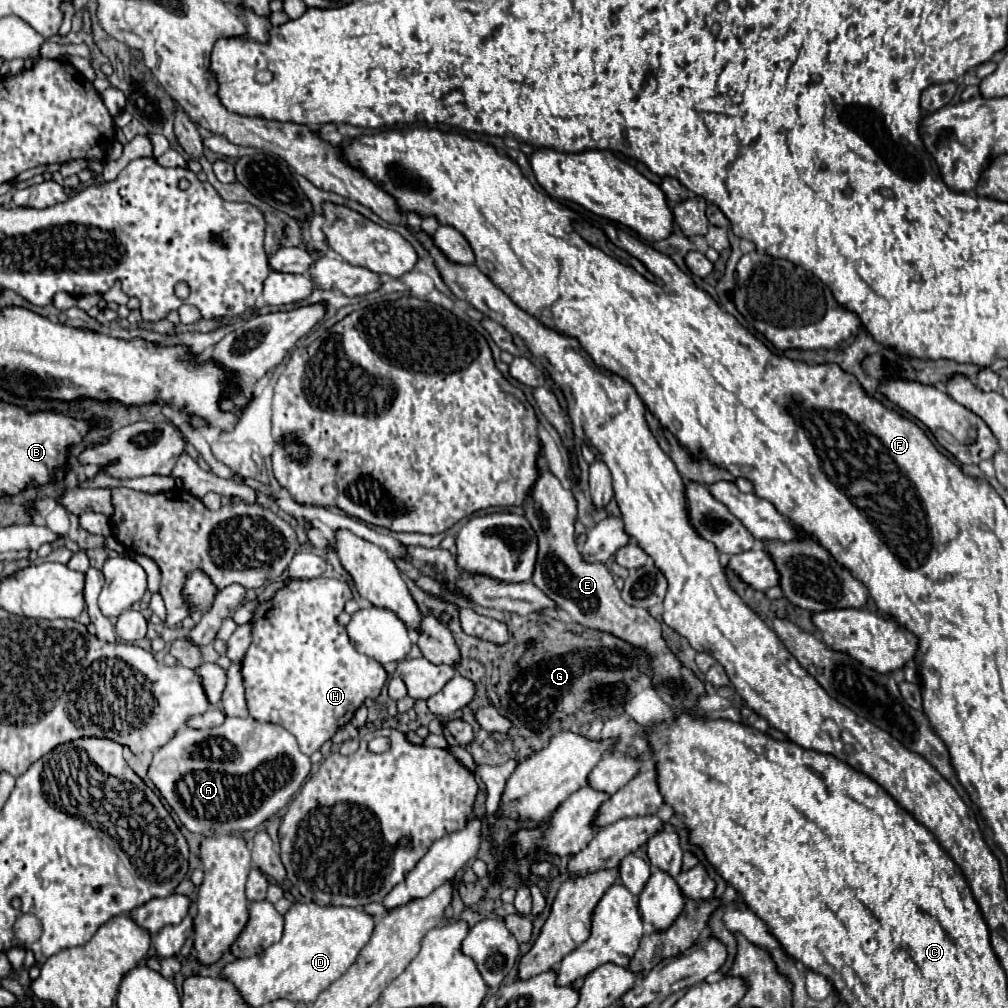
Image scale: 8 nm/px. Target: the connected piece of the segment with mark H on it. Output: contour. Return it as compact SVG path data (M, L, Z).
M324 576L314 580L290 580L286 586L276 590L270 600L260 602L250 620L252 644L242 660L242 678L250 716L260 722L272 722L286 728L298 740L300 750L308 756L320 750L320 746L330 740L338 728L348 724L366 698L378 698L388 682L384 666L360 654L352 646L346 626L338 624L338 614L344 612L344 604L348 600L352 600L352 590L344 580Z

